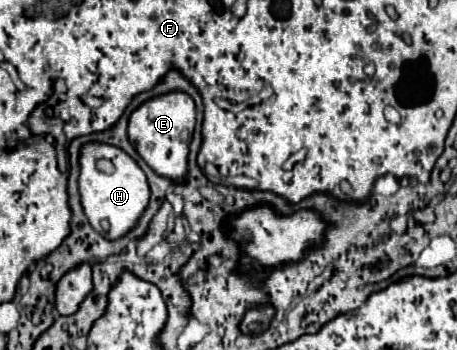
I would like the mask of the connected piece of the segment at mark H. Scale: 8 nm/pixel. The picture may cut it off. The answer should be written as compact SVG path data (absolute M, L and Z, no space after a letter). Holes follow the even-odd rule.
M89 142L81 146L79 152L79 194L81 194L81 206L85 210L85 216L89 218L91 226L101 232L105 238L115 240L123 236L129 228L135 226L141 212L145 210L149 202L149 184L143 174L143 170L137 166L137 162L125 154L121 148L111 144L99 144ZM97 162L112 162L114 171L105 173L97 169Z

